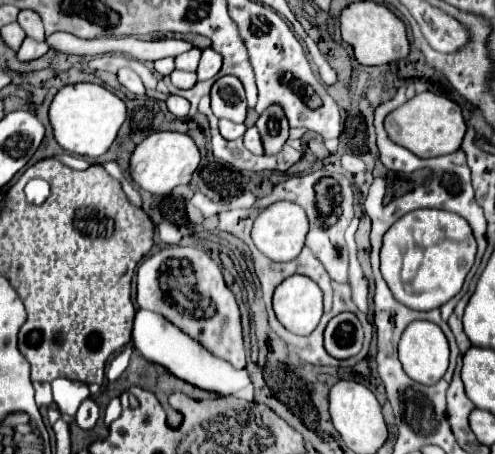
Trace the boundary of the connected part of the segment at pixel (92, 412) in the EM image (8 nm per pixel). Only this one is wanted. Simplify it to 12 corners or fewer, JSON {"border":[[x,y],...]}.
{"border":[[88,397],[76,413],[76,425],[90,431],[98,421],[98,405]]}

